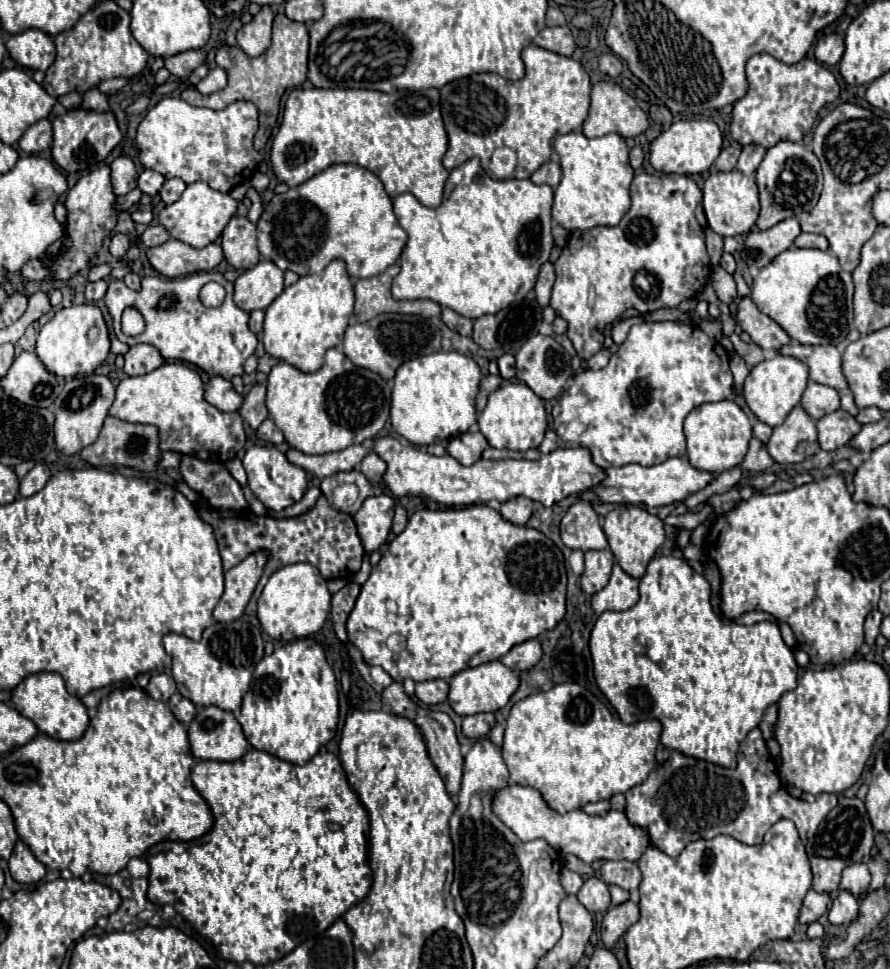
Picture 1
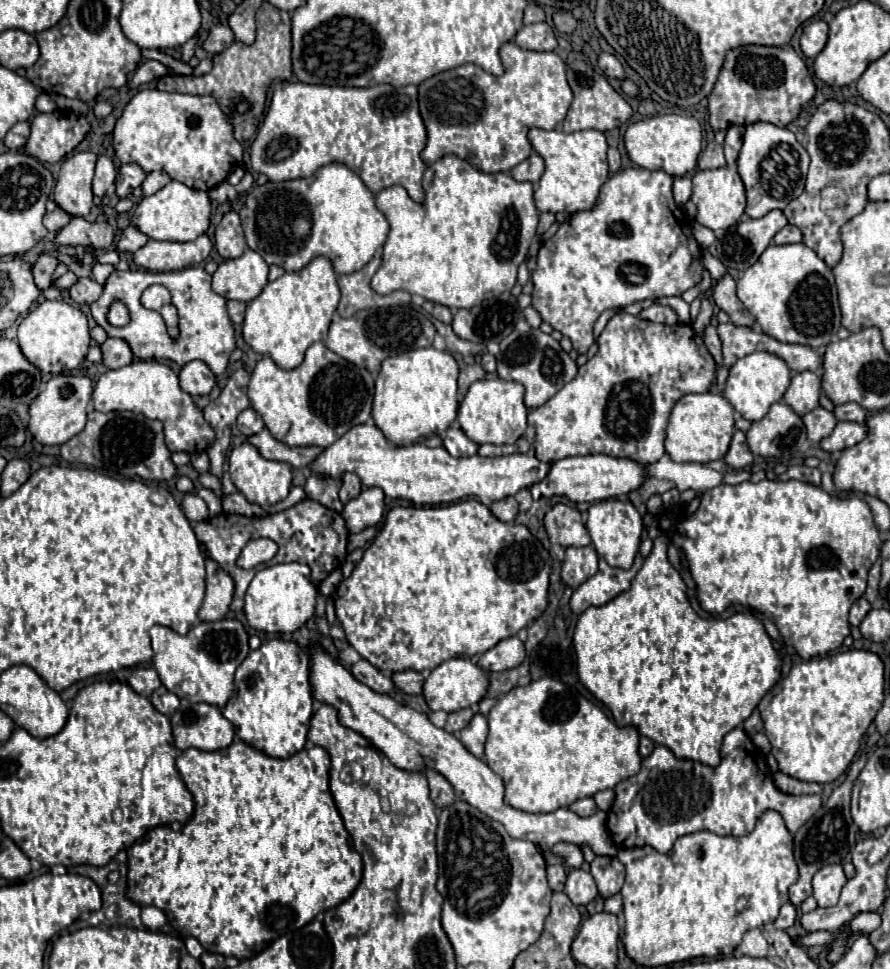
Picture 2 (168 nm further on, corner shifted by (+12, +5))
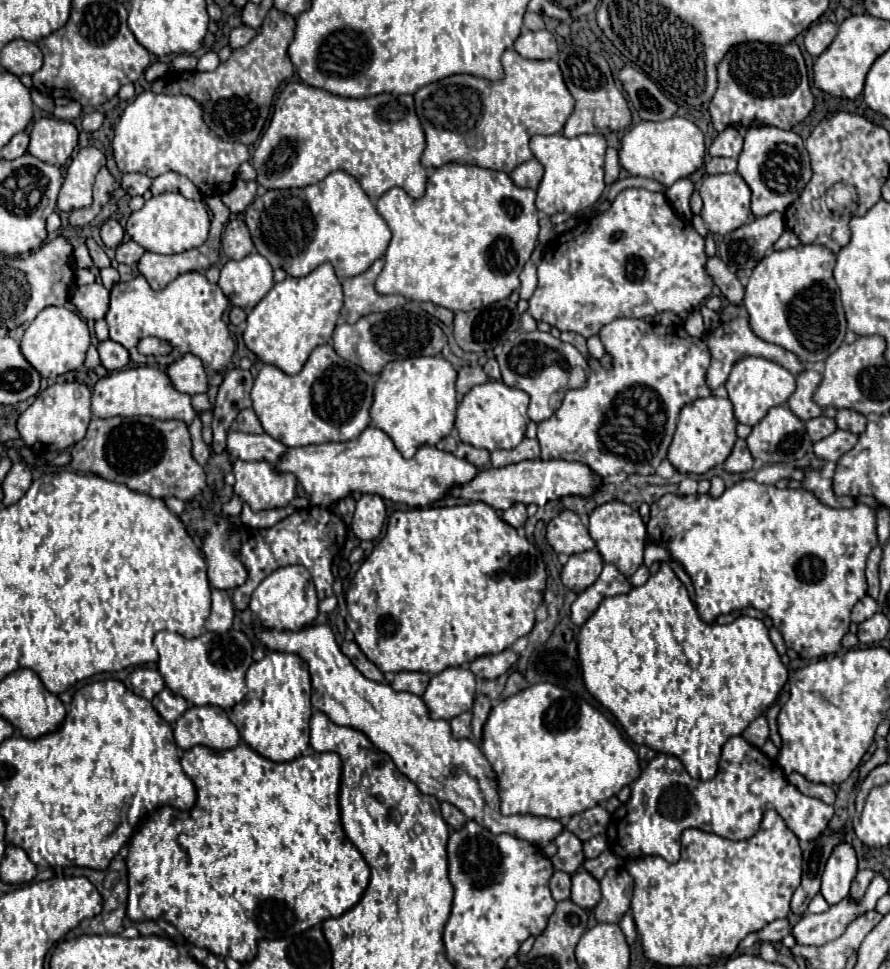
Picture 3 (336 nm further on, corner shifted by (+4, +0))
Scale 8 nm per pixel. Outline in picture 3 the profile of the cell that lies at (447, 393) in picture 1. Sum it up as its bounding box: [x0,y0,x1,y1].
[370,356,456,458]

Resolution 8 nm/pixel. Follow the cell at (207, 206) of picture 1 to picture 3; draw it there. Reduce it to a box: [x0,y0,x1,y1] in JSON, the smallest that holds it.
[126,192,210,254]

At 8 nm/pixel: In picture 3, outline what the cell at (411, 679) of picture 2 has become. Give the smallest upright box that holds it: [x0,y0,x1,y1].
[390,672,430,696]

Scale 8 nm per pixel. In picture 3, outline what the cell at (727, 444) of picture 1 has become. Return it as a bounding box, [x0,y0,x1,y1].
[668,396,736,474]

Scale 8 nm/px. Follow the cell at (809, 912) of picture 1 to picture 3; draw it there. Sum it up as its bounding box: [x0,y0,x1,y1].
[756,918,790,944]

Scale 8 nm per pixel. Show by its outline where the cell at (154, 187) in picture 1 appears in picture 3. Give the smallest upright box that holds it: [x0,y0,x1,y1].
[122,174,152,196]

